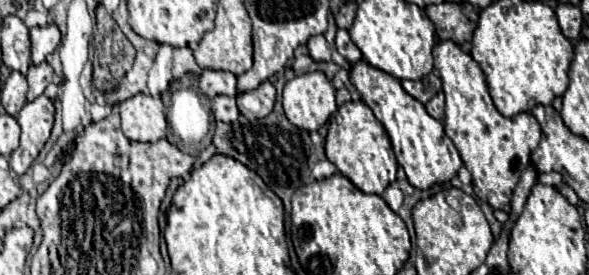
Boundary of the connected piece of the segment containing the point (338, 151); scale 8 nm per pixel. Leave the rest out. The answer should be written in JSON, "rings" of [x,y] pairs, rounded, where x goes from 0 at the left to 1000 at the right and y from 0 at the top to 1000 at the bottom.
{"rings":[[[587,371],[564,422],[553,495],[553,575],[621,705],[649,705],[672,655],[676,593],[662,502],[618,371]]]}

